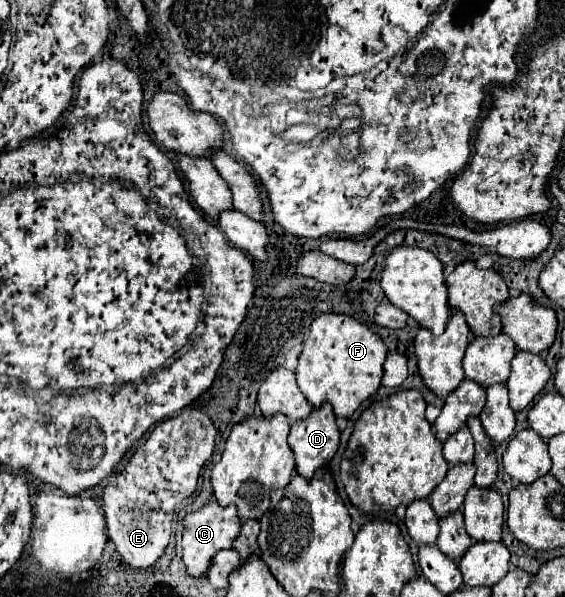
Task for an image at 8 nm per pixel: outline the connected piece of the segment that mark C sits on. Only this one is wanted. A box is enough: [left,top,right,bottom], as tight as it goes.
[182,501,242,577]

